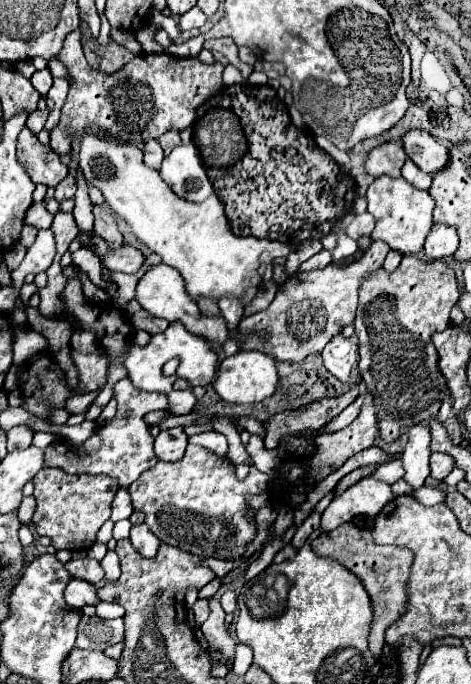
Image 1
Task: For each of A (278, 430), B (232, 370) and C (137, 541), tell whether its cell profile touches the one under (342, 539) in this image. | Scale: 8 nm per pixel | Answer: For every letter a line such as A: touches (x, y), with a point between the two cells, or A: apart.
A: apart
B: apart
C: apart

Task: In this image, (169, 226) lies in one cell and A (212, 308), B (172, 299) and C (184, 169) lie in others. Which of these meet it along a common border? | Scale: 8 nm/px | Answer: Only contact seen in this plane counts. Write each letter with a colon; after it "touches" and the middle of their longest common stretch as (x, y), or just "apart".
A: touches (207, 297)
B: touches (182, 277)
C: touches (177, 194)

